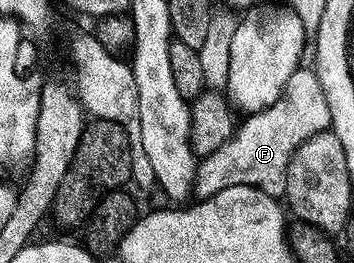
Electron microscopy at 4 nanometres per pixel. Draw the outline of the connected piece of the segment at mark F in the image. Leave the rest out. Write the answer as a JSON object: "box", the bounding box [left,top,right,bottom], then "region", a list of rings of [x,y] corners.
{"box":[192,67,331,199],"region":[[[299,67],[288,79],[282,94],[268,108],[249,114],[234,134],[216,151],[201,158],[192,182],[195,198],[203,199],[233,185],[257,185],[268,194],[278,195],[286,184],[288,163],[296,151],[312,135],[331,128],[328,99],[313,68]]]}

